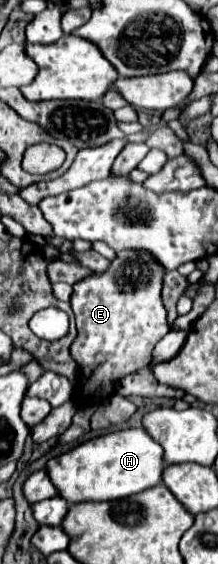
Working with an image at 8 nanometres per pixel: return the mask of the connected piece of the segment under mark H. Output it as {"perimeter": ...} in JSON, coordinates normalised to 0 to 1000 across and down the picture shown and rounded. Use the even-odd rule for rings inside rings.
{"perimeter":[[[555,761],[408,778],[335,800],[225,814],[206,832],[225,849],[252,856],[271,881],[317,892],[372,892],[509,888],[647,874],[739,856],[757,821],[748,796],[656,761]]]}

